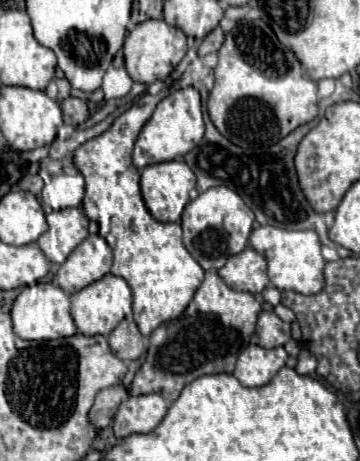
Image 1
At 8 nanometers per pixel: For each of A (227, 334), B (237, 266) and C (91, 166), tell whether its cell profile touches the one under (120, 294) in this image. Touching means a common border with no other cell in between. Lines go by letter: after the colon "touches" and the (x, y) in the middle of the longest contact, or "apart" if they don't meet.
A: apart
B: apart
C: touches (128, 287)

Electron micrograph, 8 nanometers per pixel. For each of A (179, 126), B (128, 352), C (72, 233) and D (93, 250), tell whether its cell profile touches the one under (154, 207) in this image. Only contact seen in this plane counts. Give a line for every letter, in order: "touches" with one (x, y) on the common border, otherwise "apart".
A: touches (161, 161)
B: apart
C: apart
D: apart

